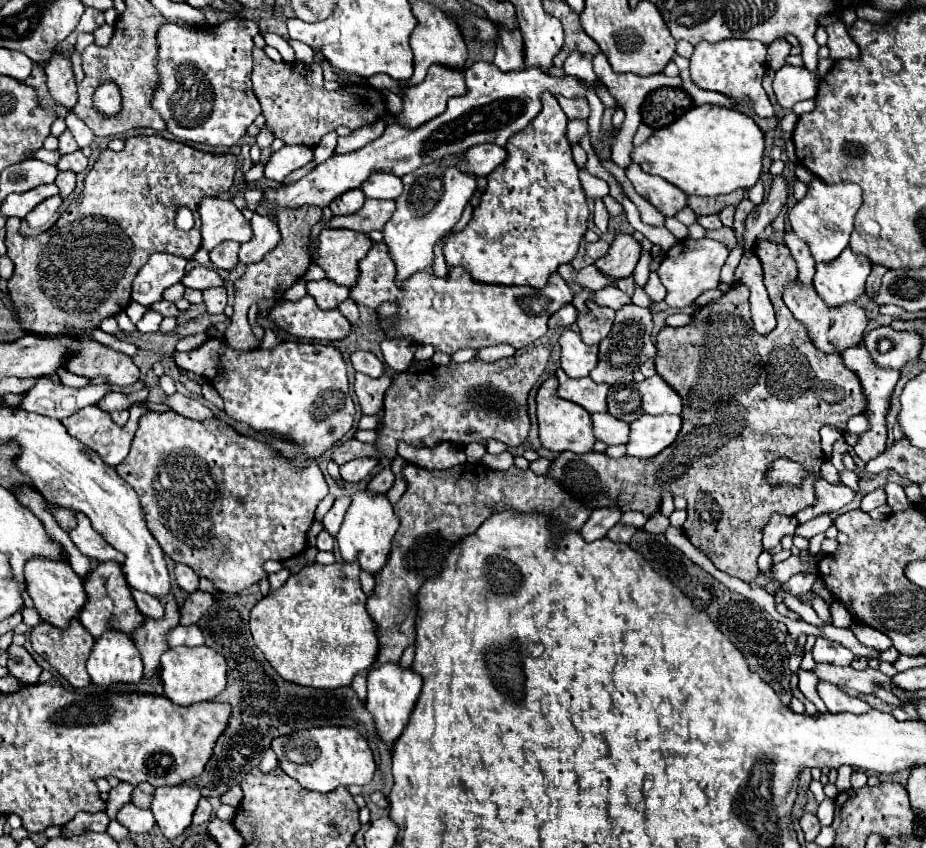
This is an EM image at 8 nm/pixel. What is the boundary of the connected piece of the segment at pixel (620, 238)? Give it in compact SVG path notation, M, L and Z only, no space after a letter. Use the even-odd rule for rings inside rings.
M618 233L614 237L614 241L610 243L608 253L604 257L596 259L594 265L612 279L628 277L628 275L632 275L632 269L636 267L640 253L642 253L642 247L632 235Z

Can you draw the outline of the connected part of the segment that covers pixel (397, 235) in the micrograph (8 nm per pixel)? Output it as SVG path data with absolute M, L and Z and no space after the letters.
M448 155L442 161L434 161L402 177L404 191L396 199L394 215L384 225L384 243L388 245L390 257L396 265L396 287L404 287L404 281L412 277L412 273L432 267L436 241L452 231L476 191L476 179L472 175L464 175L456 167L460 157L462 155Z

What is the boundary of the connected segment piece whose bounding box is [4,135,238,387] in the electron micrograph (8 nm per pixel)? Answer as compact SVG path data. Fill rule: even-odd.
M136 135L126 141L124 151L114 153L104 149L100 159L94 163L90 173L84 179L84 191L64 209L60 219L38 237L22 237L18 233L20 219L8 219L6 223L6 249L8 259L14 263L14 273L8 279L8 293L14 303L14 315L20 317L24 331L38 337L60 337L70 335L76 341L84 341L84 349L68 361L68 371L82 375L82 377L98 377L106 375L110 385L128 387L138 381L138 367L134 365L132 357L112 351L110 347L100 345L94 339L88 339L86 331L98 329L102 319L114 317L116 313L124 311L130 303L130 283L136 277L138 269L148 261L150 253L170 253L180 255L184 259L192 259L194 253L200 249L200 215L198 205L204 197L218 197L232 187L232 179L236 173L238 157L232 153L216 155L194 149L190 145L164 139L160 135ZM180 207L188 207L194 213L194 229L180 231L176 229L176 211ZM66 329L72 329L68 333Z

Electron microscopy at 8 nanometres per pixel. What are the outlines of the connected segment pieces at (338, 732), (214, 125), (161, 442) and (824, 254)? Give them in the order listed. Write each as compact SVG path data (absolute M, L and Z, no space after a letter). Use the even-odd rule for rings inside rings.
M316 727L296 731L272 741L272 749L278 755L278 765L300 785L310 791L330 793L344 785L366 785L374 777L376 763L368 741L352 727Z
M242 17L228 19L212 27L212 31L204 27L190 31L172 23L158 31L160 85L152 105L164 117L174 137L226 147L240 143L248 125L260 115L260 103L250 83L252 37L258 31L256 21Z
M164 411L164 413L144 413L144 417L140 417L140 427L134 435L134 441L132 441L132 447L130 447L130 453L128 457L116 467L116 473L138 493L140 497L140 503L142 503L142 509L146 513L146 523L148 523L148 529L152 531L152 535L156 537L156 541L160 543L162 551L174 561L174 563L184 563L184 565L190 565L200 577L206 577L210 579L218 591L224 591L224 593L238 593L242 591L244 587L250 587L254 583L260 583L260 579L266 577L266 571L262 569L264 561L268 559L274 559L274 561L286 561L290 557L296 557L300 555L304 549L306 549L306 531L308 527L312 525L314 521L314 511L318 507L318 503L328 495L328 485L324 481L324 475L320 473L318 469L318 463L312 461L310 467L306 469L300 469L296 471L296 467L278 457L268 445L260 443L260 441L254 441L250 437L242 437L238 435L232 427L228 427L224 421L218 421L218 419L212 419L212 421L192 421L188 417L182 417L178 413L172 413L172 411Z
M814 177L808 183L808 191L804 199L800 199L790 209L788 219L790 219L792 231L810 245L810 253L816 259L816 263L824 263L824 261L832 261L842 253L844 247L848 247L854 215L860 205L862 205L862 189L858 185L852 185L852 183L828 185L828 183L822 183L818 177Z

